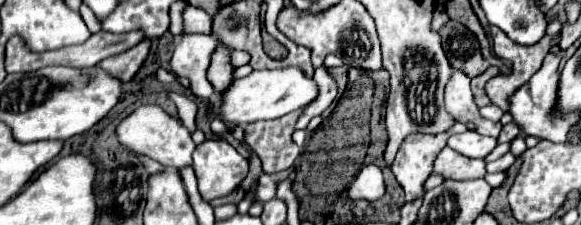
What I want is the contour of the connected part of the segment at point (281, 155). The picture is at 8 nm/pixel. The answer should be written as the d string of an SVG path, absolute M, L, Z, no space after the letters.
M292 112L278 120L246 126L246 144L260 158L262 170L266 174L292 168L300 156L302 150L292 142L292 132L298 116L300 112Z

